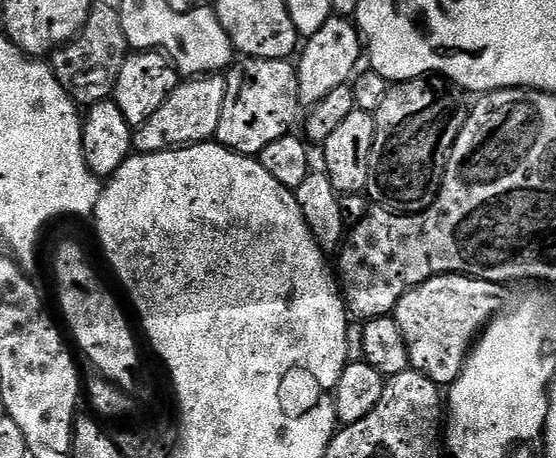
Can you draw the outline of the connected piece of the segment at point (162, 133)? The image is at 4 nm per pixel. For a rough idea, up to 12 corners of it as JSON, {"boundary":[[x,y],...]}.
{"boundary":[[226,78],[183,79],[133,129],[132,148],[167,152],[213,141]]}

